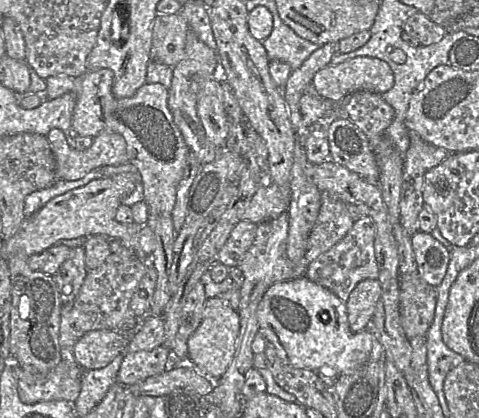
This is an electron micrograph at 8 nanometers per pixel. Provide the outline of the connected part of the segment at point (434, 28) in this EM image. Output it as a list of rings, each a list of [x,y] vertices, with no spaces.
[[[416,11],[406,20],[402,29],[402,38],[414,46],[427,46],[439,42],[447,33],[445,26],[433,22],[425,14]]]

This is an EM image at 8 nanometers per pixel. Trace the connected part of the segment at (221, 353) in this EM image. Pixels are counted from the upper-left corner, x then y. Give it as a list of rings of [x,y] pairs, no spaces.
[[[208,298],[202,314],[202,320],[188,339],[188,357],[201,373],[219,379],[230,366],[237,347],[240,331],[238,306],[236,310],[229,302]]]

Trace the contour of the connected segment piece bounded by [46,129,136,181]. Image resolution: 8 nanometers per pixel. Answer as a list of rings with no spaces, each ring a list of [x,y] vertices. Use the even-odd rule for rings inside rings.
[[[60,129],[51,130],[46,137],[56,159],[57,177],[60,180],[79,180],[89,172],[103,166],[130,163],[136,156],[135,149],[126,142],[124,137],[112,131],[100,133],[95,137],[92,145],[84,151],[78,151],[71,147],[67,135]]]

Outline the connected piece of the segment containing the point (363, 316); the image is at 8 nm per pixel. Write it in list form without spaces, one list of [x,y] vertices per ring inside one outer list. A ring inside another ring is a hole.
[[[378,279],[362,280],[351,291],[345,303],[352,331],[361,331],[370,326],[380,296],[381,285]]]

